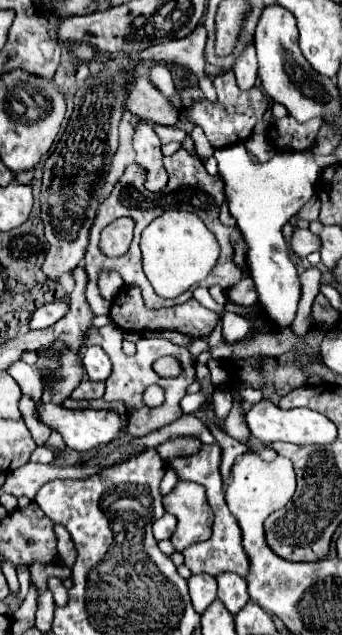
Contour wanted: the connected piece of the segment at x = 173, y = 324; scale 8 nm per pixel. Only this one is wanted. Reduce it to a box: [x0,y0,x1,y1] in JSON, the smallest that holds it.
[111,286,217,336]

